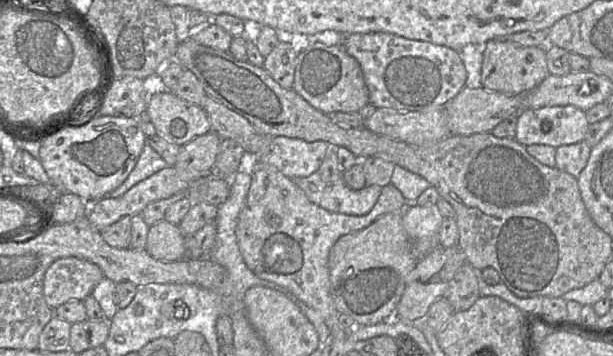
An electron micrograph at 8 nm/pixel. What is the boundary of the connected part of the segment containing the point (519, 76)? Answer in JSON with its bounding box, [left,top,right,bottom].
[481,39,548,95]

